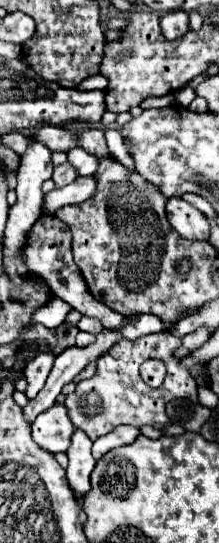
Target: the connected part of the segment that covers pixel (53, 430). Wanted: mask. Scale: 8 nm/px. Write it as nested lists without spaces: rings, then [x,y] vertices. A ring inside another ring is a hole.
[[[55,405],[43,411],[41,415],[37,415],[35,423],[31,425],[33,441],[45,451],[49,451],[51,455],[67,451],[73,431],[75,427],[71,419],[67,417],[65,405]]]

